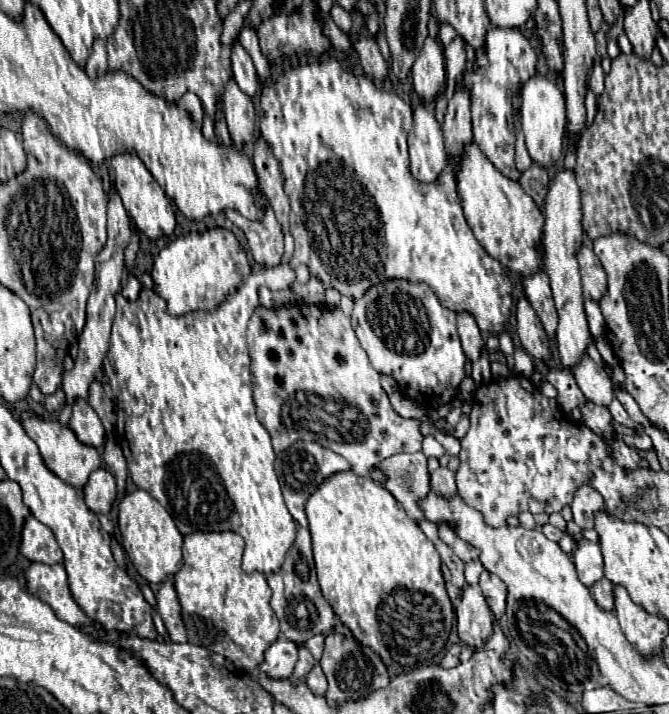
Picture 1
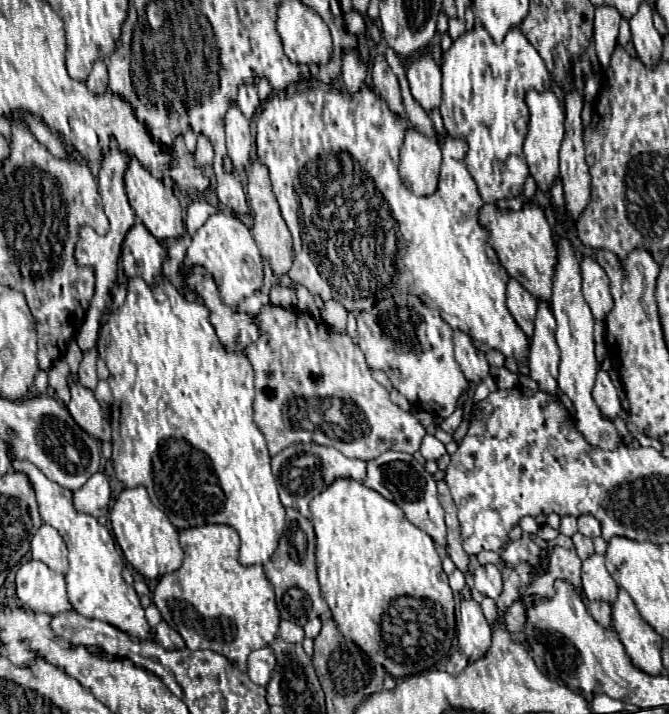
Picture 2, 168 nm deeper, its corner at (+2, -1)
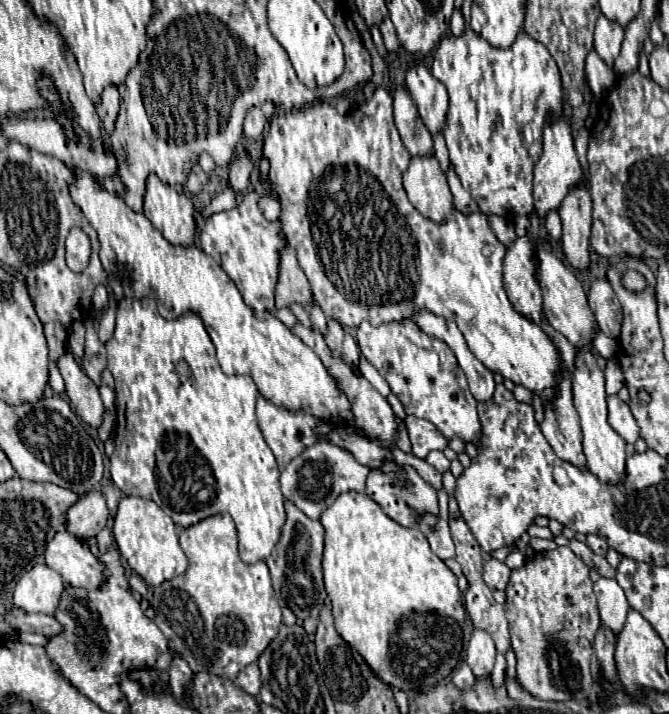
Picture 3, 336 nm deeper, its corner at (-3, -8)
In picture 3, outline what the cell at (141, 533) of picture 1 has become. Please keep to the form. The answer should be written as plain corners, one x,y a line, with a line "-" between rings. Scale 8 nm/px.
123,497
115,515
113,535
121,557
125,557
129,567
141,575
147,585
159,587
163,581
187,571
187,557
179,547
179,535
173,519
151,503
151,499

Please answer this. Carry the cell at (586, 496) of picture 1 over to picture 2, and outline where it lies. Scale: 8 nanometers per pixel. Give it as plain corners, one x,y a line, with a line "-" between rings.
584,514
578,518
578,532
588,538
600,536
600,522
592,514

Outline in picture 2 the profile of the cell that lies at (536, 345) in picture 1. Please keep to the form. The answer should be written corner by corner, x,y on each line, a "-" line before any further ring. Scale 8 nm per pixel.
510,280
510,282
508,282
506,298
508,298
506,302
508,302
510,314
514,316
516,324
522,328
522,332
524,332
528,338
532,338
538,300
536,300
526,288
522,288
522,284
516,282
516,280

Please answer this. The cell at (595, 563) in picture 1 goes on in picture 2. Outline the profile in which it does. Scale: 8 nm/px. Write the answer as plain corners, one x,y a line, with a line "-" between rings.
592,554
582,562
582,590
588,600
614,602
618,586
604,566
604,556

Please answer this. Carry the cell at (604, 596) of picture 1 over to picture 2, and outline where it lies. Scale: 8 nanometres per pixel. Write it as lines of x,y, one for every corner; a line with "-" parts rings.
602,600
588,602
588,610
590,610
592,618
598,624
602,624
604,628
610,628
610,624
612,624
612,606
608,602
602,602

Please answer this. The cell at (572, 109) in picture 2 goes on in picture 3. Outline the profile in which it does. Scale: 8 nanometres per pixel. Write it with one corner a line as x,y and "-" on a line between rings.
581,183
575,191
571,191
561,209
561,223
563,223
563,235
561,245
567,261
573,265
577,261
581,271
589,271
591,259
589,259
589,233
591,233
591,195
589,189
585,189
585,183

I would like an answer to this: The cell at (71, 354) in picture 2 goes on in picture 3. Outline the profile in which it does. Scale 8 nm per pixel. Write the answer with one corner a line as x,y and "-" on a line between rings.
75,321
69,333
69,347
77,359
83,355
83,339
85,339
85,325
81,321

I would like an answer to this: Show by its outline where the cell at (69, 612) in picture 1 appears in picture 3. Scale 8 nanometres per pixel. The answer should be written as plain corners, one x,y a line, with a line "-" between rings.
35,565
19,579
13,605
29,613
53,615
63,589
65,585
55,569
47,565

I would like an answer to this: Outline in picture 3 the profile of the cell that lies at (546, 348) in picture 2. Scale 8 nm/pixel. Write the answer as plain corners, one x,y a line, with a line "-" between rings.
567,369
563,371
563,381
559,385
557,397
553,399
553,403
545,405
545,421
541,425
541,431
559,459
585,469
587,461
581,447
583,435
579,427
579,415
573,407
571,377

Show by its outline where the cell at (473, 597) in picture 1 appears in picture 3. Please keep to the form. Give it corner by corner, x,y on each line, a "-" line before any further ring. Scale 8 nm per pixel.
473,631
465,661
471,667
475,677
489,675
493,671
493,663
495,663
495,643
493,643
491,635
487,635
485,631

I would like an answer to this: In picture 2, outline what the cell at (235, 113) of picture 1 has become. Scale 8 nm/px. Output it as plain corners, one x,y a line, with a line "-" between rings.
232,102
226,112
226,146
228,146
228,156
234,162
234,170
236,172
244,170
250,162
252,134
250,134
250,122
240,112
236,102

